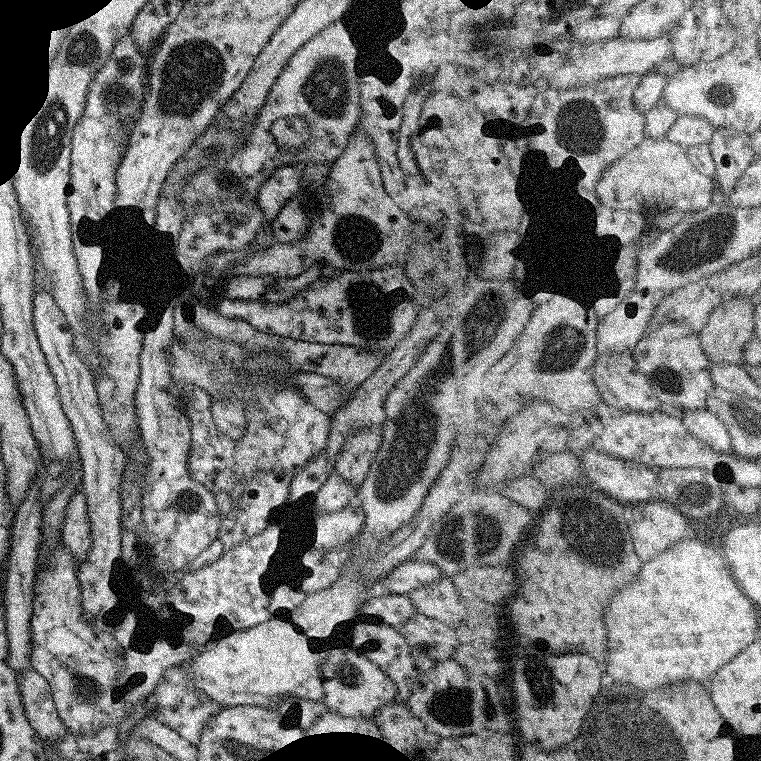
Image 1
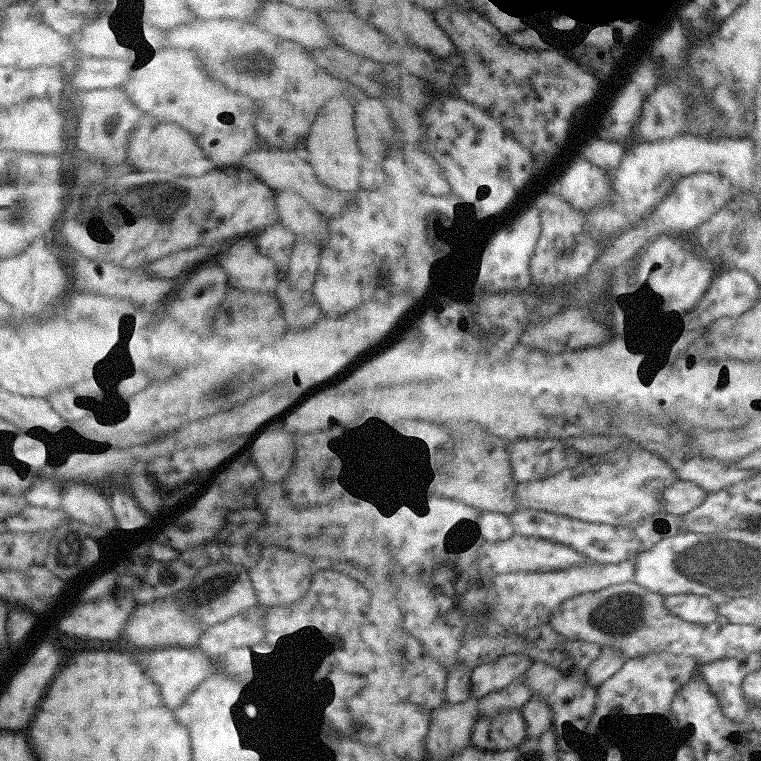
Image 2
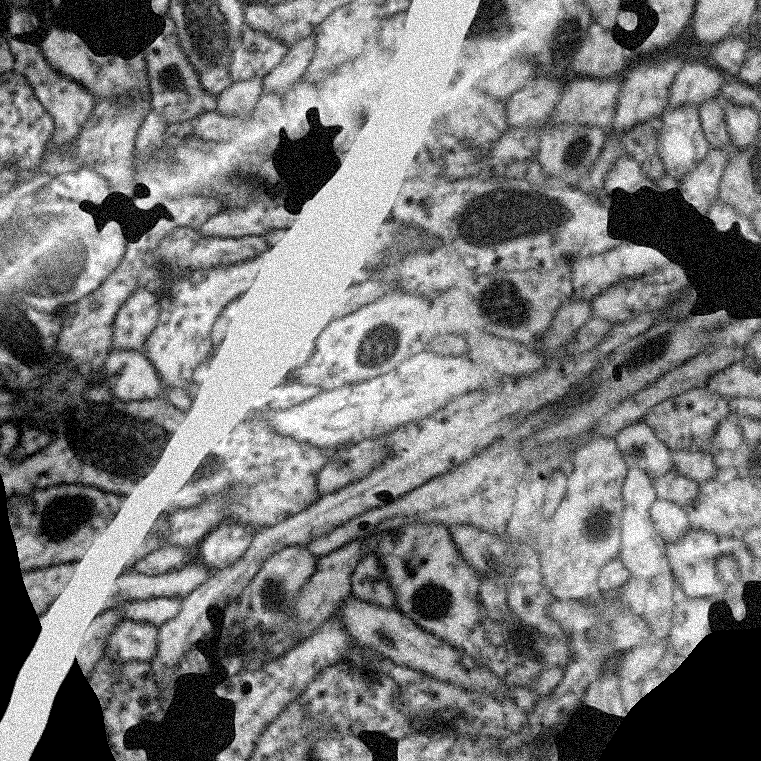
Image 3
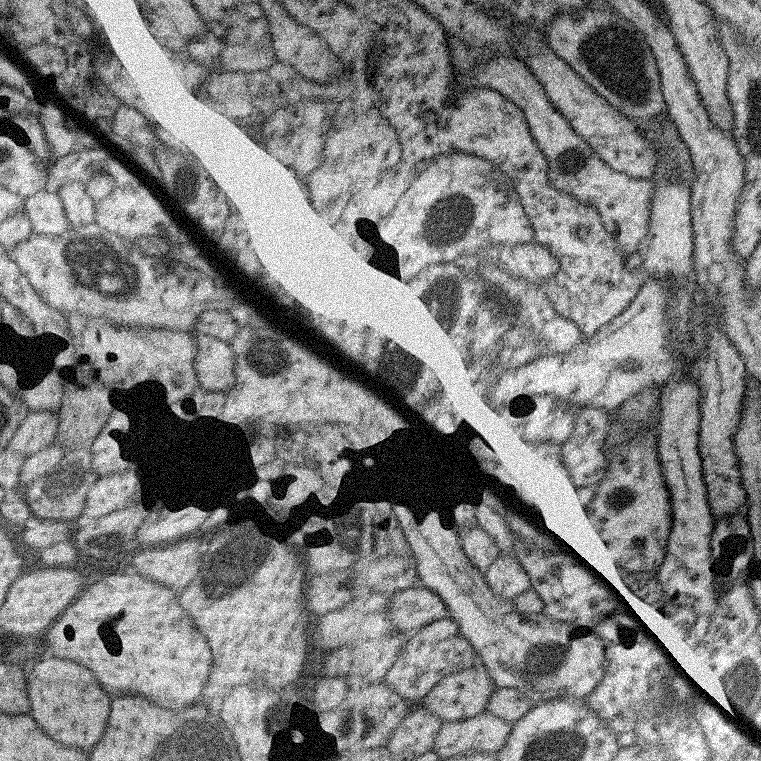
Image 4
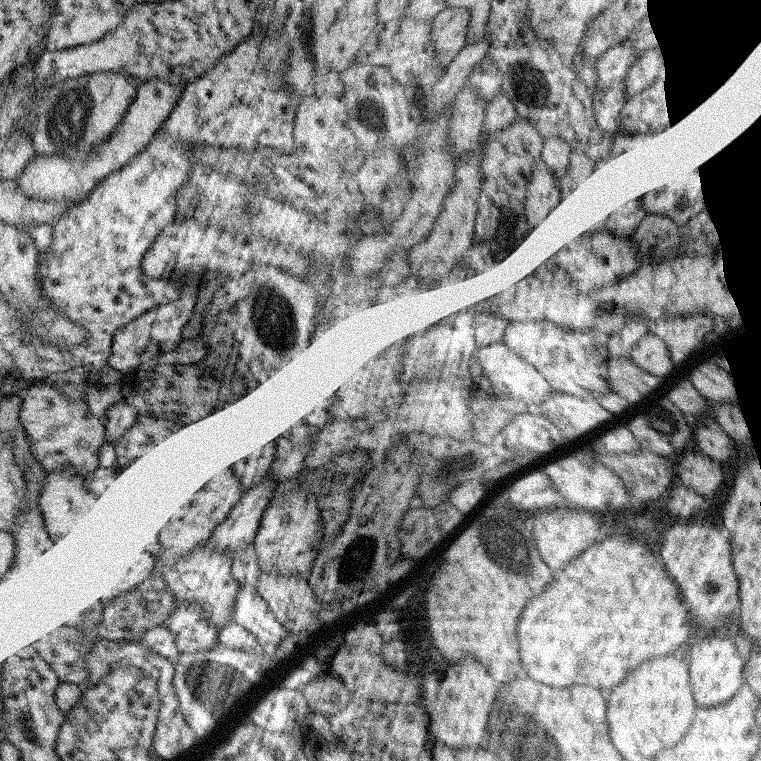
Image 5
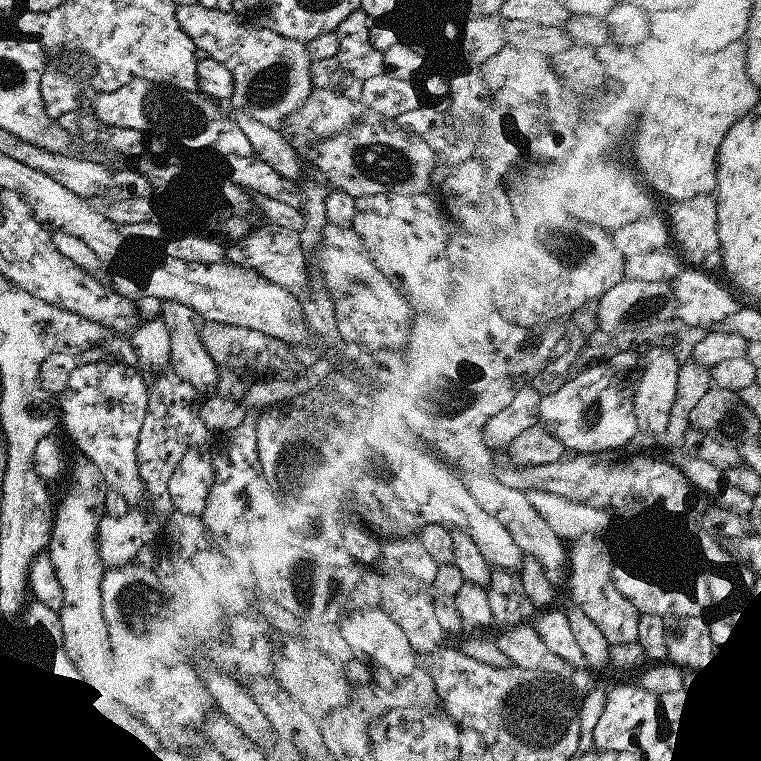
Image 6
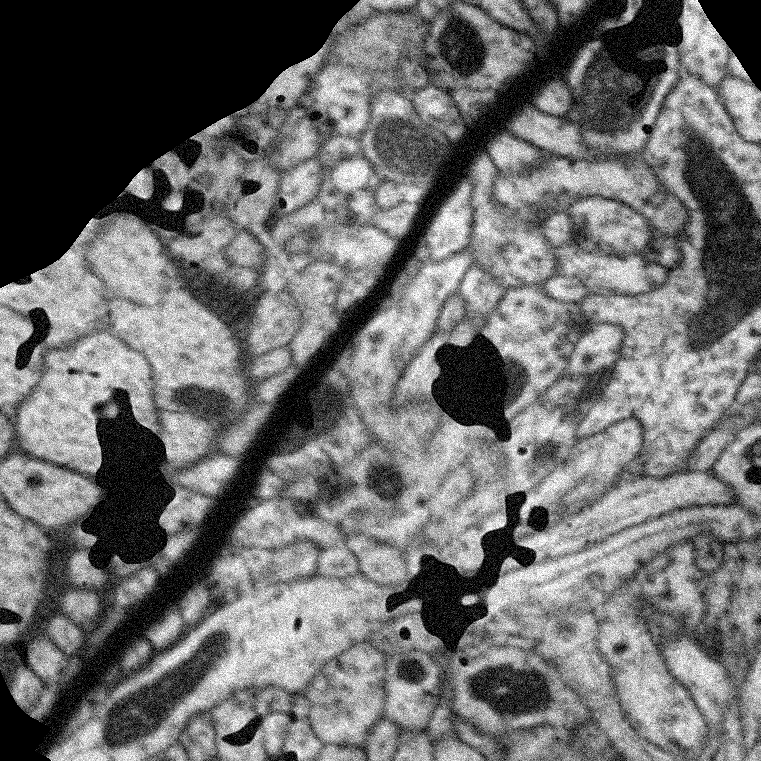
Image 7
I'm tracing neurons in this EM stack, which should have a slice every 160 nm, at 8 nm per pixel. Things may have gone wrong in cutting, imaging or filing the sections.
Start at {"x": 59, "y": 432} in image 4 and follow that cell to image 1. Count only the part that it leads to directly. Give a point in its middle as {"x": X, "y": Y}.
{"x": 731, "y": 326}

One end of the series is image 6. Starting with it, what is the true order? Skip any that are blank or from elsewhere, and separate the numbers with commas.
6, 2, 3, 7, 5, 4, 1

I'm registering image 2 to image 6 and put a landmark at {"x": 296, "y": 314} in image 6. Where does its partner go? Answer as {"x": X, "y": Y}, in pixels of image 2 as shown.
{"x": 480, "y": 412}

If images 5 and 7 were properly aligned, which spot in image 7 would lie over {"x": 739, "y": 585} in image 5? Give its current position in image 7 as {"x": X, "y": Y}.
{"x": 13, "y": 498}

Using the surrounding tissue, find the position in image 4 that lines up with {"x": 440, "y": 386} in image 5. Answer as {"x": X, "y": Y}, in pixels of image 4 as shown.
{"x": 302, "y": 375}

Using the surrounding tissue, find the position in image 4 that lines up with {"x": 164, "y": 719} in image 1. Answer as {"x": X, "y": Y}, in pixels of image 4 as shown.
{"x": 671, "y": 704}

